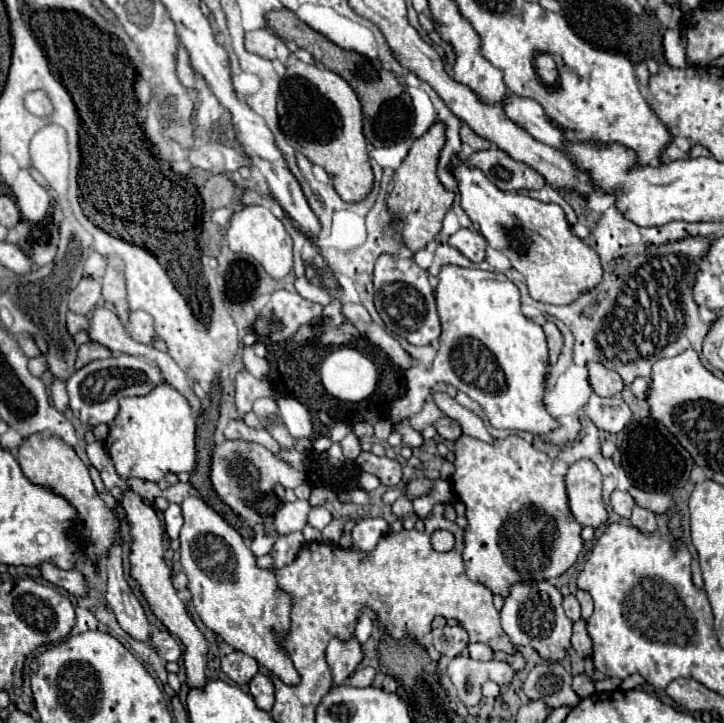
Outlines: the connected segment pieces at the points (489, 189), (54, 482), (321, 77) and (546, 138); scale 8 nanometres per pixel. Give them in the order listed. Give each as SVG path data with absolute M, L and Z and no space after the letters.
M455 156L449 166L459 184L461 208L475 222L487 244L505 254L511 266L521 272L529 288L529 296L547 304L571 304L581 292L595 288L601 282L603 270L599 256L577 238L557 204L543 204L519 192L501 192L475 166L461 164Z
M39 434L27 438L19 448L19 466L25 474L25 478L29 478L29 482L39 484L39 486L63 496L77 510L77 524L69 528L69 538L81 542L79 554L85 560L99 566L99 562L103 558L107 558L113 544L123 544L119 520L105 506L105 502L97 496L97 490L93 486L87 466L81 462L81 458L75 454L75 450L71 446L67 446L61 438L51 436L47 440L41 440Z
M269 30L247 32L245 50L263 58L279 58L287 68L277 100L277 114L279 126L289 138L289 144L297 152L305 154L311 162L327 170L327 174L333 178L335 192L345 202L357 202L365 198L373 188L373 172L361 126L361 104L353 88L339 74L297 60L287 50L285 42Z
M507 92L507 96L501 102L505 114L517 124L521 126L525 132L529 132L535 140L551 146L551 148L561 148L565 146L567 138L563 136L563 132L555 126L551 126L549 118L545 116L543 108L525 96L517 96L513 92Z

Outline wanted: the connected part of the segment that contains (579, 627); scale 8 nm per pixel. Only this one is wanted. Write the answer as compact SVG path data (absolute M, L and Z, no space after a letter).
M577 620L573 624L573 638L571 638L571 642L573 642L573 648L577 650L579 656L585 658L585 656L591 654L593 644L591 644L591 638L589 638L589 634L585 630L585 620Z

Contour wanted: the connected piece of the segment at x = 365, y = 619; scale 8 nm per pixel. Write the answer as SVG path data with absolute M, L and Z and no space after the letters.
M365 612L359 622L357 622L357 630L355 630L355 638L357 642L363 646L369 638L371 638L371 632L373 632L373 620L369 616L369 612Z

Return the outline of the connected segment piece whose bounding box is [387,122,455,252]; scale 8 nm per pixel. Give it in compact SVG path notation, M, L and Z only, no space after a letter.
M437 122L421 138L413 142L407 158L395 170L395 176L393 176L393 192L387 198L387 212L395 220L405 222L405 228L399 234L411 252L425 248L437 236L437 232L441 230L443 216L451 208L453 198L455 198L453 192L447 192L443 188L443 184L439 182L435 174L437 158L439 158L443 144L445 144L445 126Z

